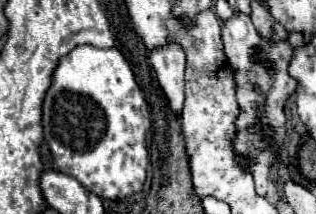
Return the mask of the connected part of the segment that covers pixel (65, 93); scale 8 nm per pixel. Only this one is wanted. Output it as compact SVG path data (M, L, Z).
M78 46L64 58L60 58L52 86L44 98L42 114L44 138L54 154L54 166L74 176L86 190L100 198L126 198L142 190L148 168L146 132L150 130L150 110L140 86L134 80L134 72L118 48L94 48Z

